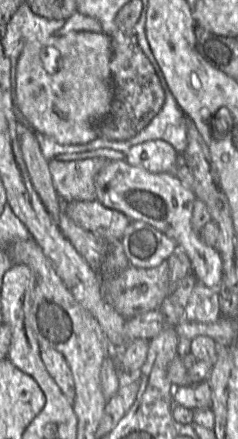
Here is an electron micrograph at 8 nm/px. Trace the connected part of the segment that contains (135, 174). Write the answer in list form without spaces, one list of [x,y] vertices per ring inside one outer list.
[[[111,160],[98,172],[94,180],[96,199],[105,207],[125,214],[130,220],[148,223],[172,238],[188,255],[193,273],[199,283],[214,291],[222,278],[220,253],[207,245],[191,225],[193,191],[187,189],[174,173],[151,173],[123,160]]]

